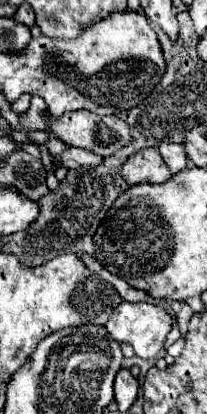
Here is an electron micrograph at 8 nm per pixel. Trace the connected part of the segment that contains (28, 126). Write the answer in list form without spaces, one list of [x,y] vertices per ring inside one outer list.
[[[33,97],[33,103],[29,105],[29,109],[25,113],[21,113],[21,125],[23,131],[35,131],[35,129],[45,129],[45,121],[41,117],[41,113],[47,111],[45,101],[41,97]]]

